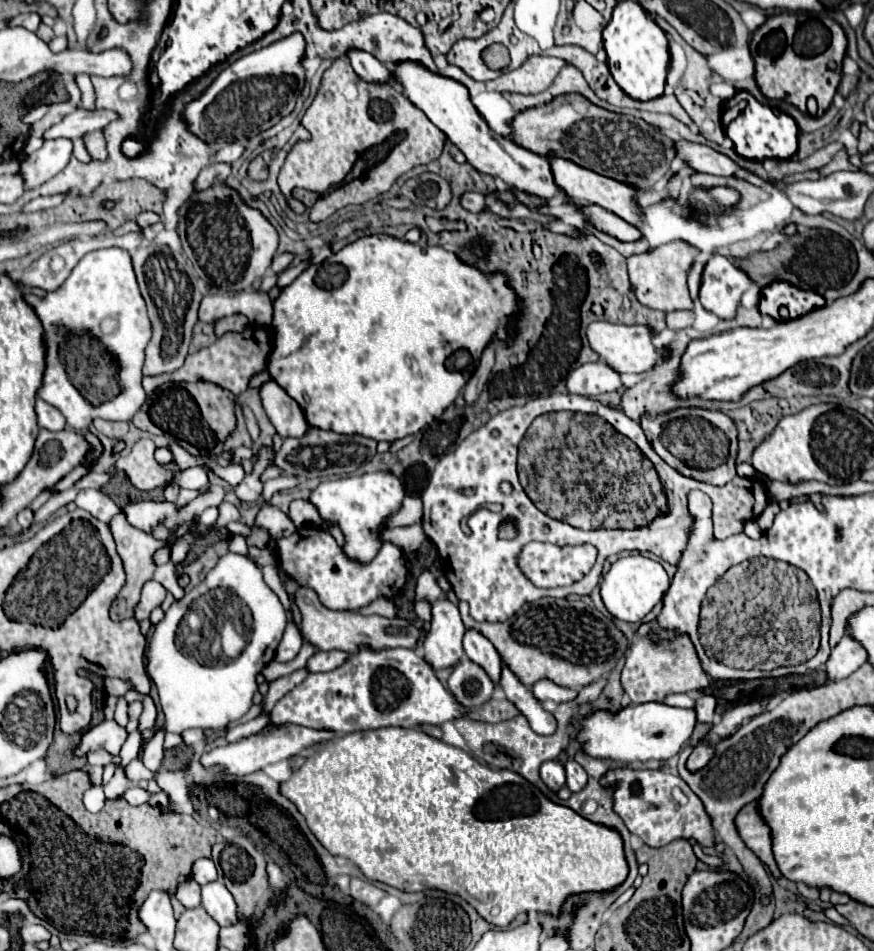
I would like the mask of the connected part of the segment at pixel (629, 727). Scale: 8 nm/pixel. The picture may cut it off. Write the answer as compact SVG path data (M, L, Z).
M644 702L636 706L624 706L618 712L596 710L588 714L576 714L574 726L578 728L574 740L580 744L580 752L612 760L616 764L628 762L648 762L648 760L668 760L676 756L690 740L696 714L694 708L674 708L664 702Z

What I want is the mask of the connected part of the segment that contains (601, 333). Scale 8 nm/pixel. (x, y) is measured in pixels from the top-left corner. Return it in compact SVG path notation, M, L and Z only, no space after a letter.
M592 322L588 326L588 340L590 346L600 354L600 360L604 360L608 366L612 366L616 372L624 374L642 374L652 370L658 360L670 358L670 348L656 348L652 344L652 338L656 336L650 326L626 326L626 324L612 324L612 322Z

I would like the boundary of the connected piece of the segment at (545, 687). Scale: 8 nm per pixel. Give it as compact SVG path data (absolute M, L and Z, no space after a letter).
M538 680L534 686L530 686L534 698L538 698L540 702L546 702L546 700L552 700L556 704L560 702L568 702L572 698L576 698L576 692L570 690L570 688L562 688L550 680Z

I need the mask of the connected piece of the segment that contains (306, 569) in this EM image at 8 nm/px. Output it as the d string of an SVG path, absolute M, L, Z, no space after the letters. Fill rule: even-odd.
M298 528L292 536L276 540L276 548L280 568L300 586L312 588L320 596L320 602L332 610L358 611L360 606L366 606L380 596L398 592L408 574L404 552L392 542L382 542L372 562L364 564L346 558L334 536L322 528Z

